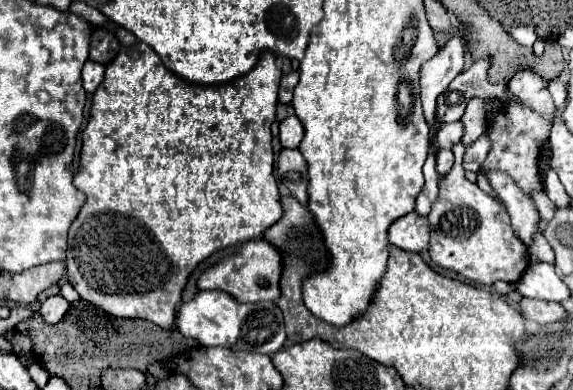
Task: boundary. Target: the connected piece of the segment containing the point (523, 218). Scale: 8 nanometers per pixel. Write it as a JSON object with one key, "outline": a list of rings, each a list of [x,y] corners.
{"outline":[[[491,171],[487,173],[487,179],[493,185],[493,189],[499,193],[499,197],[505,201],[515,235],[525,245],[529,245],[533,233],[539,227],[539,211],[535,203],[513,183],[513,179],[507,173]]]}

